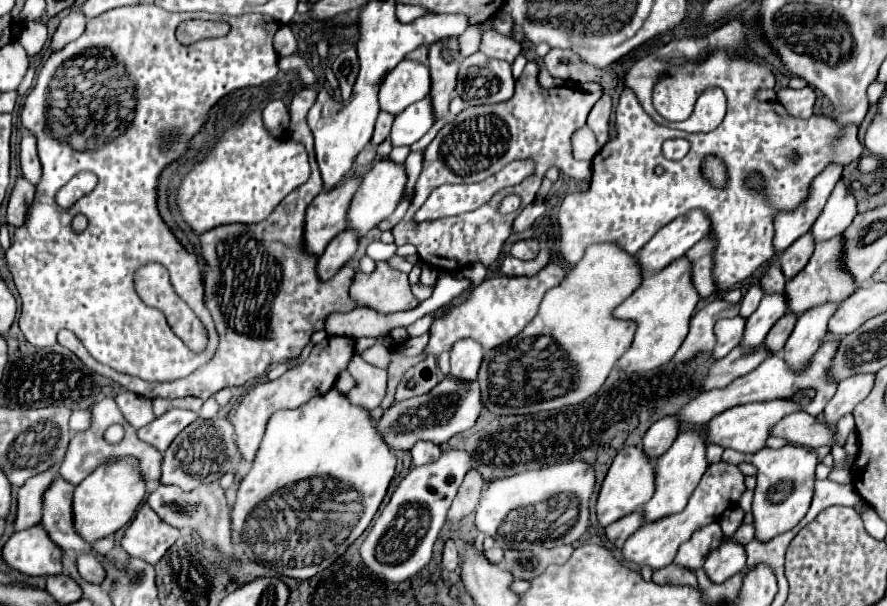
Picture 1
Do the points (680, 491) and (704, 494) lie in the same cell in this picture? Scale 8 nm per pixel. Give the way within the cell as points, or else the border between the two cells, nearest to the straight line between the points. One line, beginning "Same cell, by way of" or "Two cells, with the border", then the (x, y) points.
Two cells, with the border (654, 521), (683, 511), (693, 491), (695, 491), (699, 481), (701, 481), (705, 471), (707, 471), (707, 467), (710, 465)

